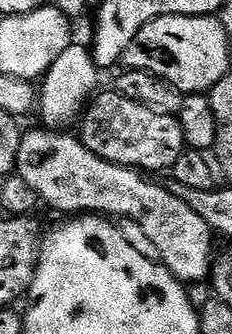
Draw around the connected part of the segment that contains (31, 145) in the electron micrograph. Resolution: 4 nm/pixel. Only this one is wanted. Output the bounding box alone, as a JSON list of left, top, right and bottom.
[16,127,216,283]

